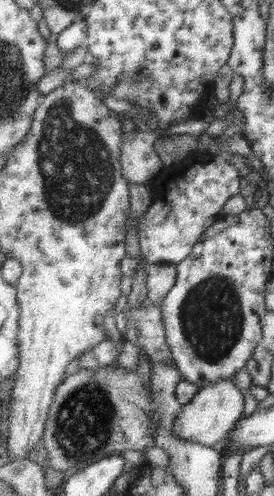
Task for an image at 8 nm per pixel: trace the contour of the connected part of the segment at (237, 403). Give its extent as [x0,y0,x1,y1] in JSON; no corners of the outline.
[174,380,245,447]

